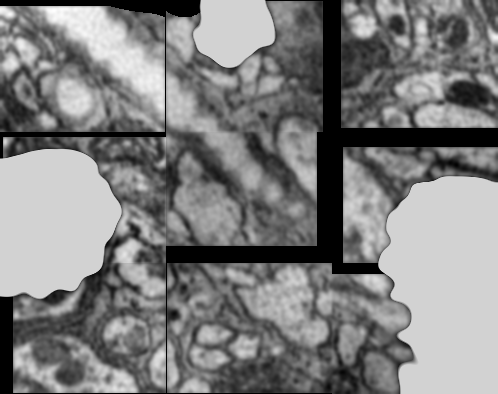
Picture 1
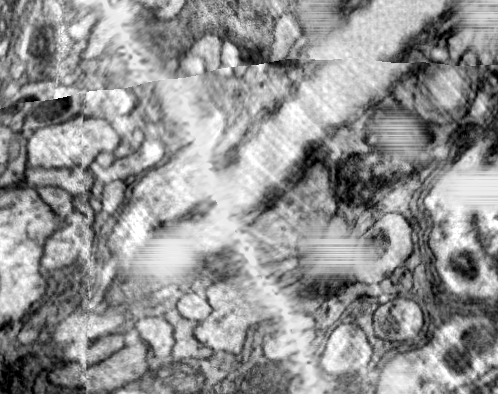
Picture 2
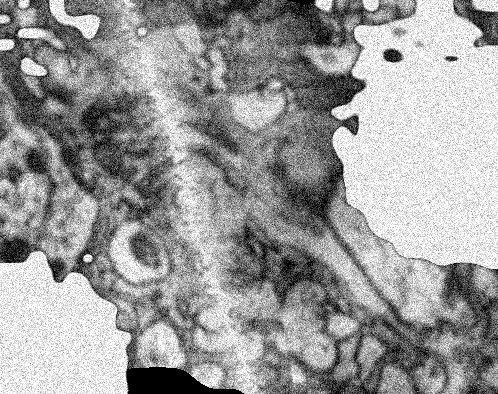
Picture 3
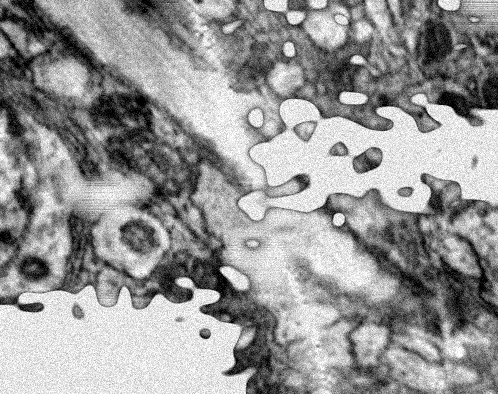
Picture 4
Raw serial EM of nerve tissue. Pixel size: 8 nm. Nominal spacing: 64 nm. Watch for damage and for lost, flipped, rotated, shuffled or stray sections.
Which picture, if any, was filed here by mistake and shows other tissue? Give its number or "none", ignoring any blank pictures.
none

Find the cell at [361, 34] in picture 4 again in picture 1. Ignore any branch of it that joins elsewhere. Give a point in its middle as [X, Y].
[364, 26]

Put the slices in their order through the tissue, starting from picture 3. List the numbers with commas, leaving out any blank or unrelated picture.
3, 1, 2, 4

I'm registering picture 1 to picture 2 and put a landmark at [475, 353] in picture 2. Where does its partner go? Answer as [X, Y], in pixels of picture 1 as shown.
[53, 363]

